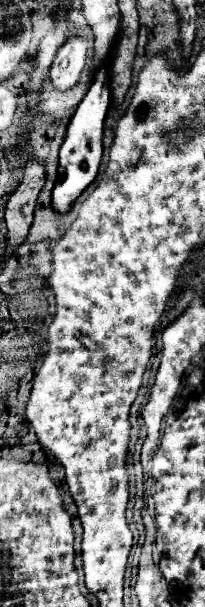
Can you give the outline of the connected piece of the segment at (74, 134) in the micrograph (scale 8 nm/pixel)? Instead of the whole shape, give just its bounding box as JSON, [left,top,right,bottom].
[52,65,110,213]

